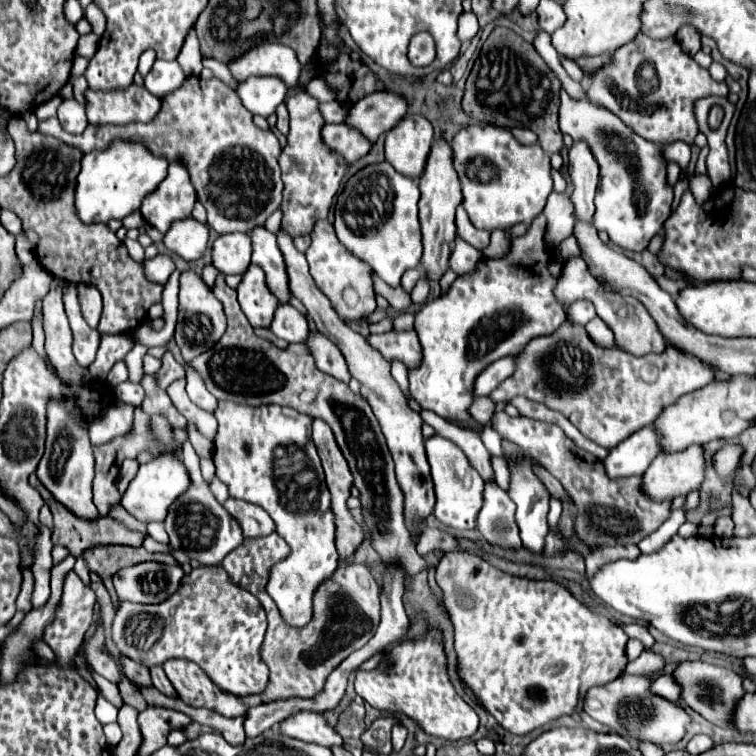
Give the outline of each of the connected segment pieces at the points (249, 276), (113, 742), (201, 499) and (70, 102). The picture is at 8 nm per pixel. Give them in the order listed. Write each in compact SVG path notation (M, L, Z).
M251 265L237 285L239 305L253 327L267 327L277 309L275 295L267 289L265 273L261 267Z
M105 725L103 727L108 746L116 746L121 739L121 729L119 725Z
M187 439L182 448L181 459L191 475L191 489L183 497L179 497L167 513L165 519L165 529L169 533L169 545L173 549L185 551L191 559L197 559L201 565L219 565L229 551L237 549L243 541L241 527L239 523L223 509L223 505L213 497L209 485L203 481L201 471L199 471L199 457L191 449L191 442Z
M65 99L59 109L57 109L57 117L61 121L61 127L67 131L67 133L73 133L73 135L81 135L85 131L85 127L89 125L87 121L87 115L85 115L85 105L79 103L77 99Z

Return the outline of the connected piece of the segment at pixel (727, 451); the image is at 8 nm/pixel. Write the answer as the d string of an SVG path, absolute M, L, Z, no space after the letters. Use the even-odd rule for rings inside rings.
M725 445L725 447L721 447L721 449L715 453L715 457L713 457L715 469L719 471L721 477L733 475L733 471L735 471L735 467L737 467L737 463L739 463L741 453L743 453L743 449L741 449L739 445Z

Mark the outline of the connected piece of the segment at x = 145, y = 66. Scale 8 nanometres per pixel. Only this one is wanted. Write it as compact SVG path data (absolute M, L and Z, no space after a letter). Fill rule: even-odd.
M149 49L149 51L145 51L145 53L141 55L141 59L139 59L139 73L145 77L145 75L149 73L149 69L153 67L153 63L155 63L155 53Z

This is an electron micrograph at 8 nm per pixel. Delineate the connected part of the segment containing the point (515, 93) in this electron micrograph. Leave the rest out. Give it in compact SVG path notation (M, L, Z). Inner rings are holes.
M497 27L483 43L481 53L469 73L469 79L465 83L463 109L469 117L493 125L515 127L517 119L523 127L533 129L545 153L553 155L563 149L563 133L557 123L559 91L561 83L557 75L547 67L535 47L523 41L511 29ZM499 99L505 99L505 105Z

